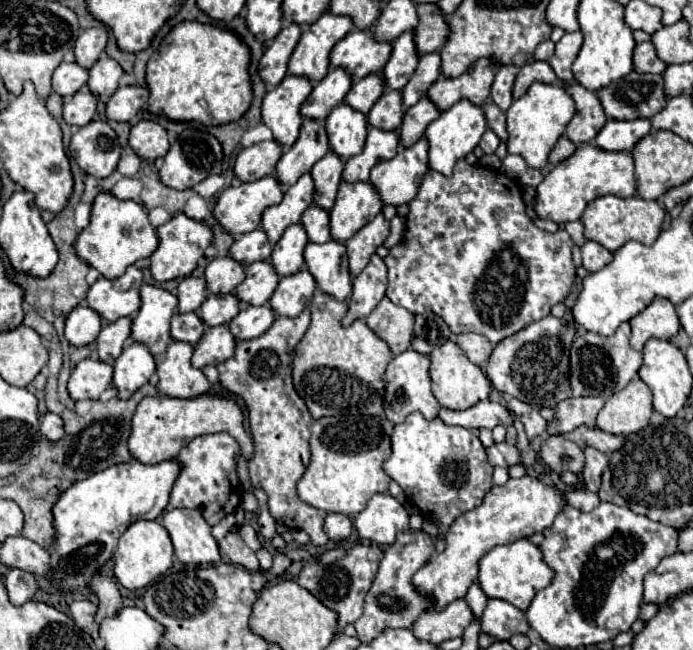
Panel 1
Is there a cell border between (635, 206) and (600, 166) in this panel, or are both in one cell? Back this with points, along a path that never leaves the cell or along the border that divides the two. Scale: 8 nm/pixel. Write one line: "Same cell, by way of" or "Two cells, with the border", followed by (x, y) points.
Two cells, with the border (581, 219), (587, 204), (595, 200), (595, 198), (608, 195), (630, 198), (637, 195)

